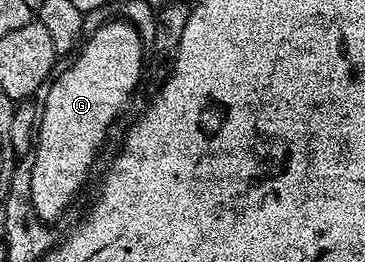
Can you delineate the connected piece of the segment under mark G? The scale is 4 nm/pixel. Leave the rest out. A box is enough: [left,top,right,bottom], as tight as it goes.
[32,20,144,222]

